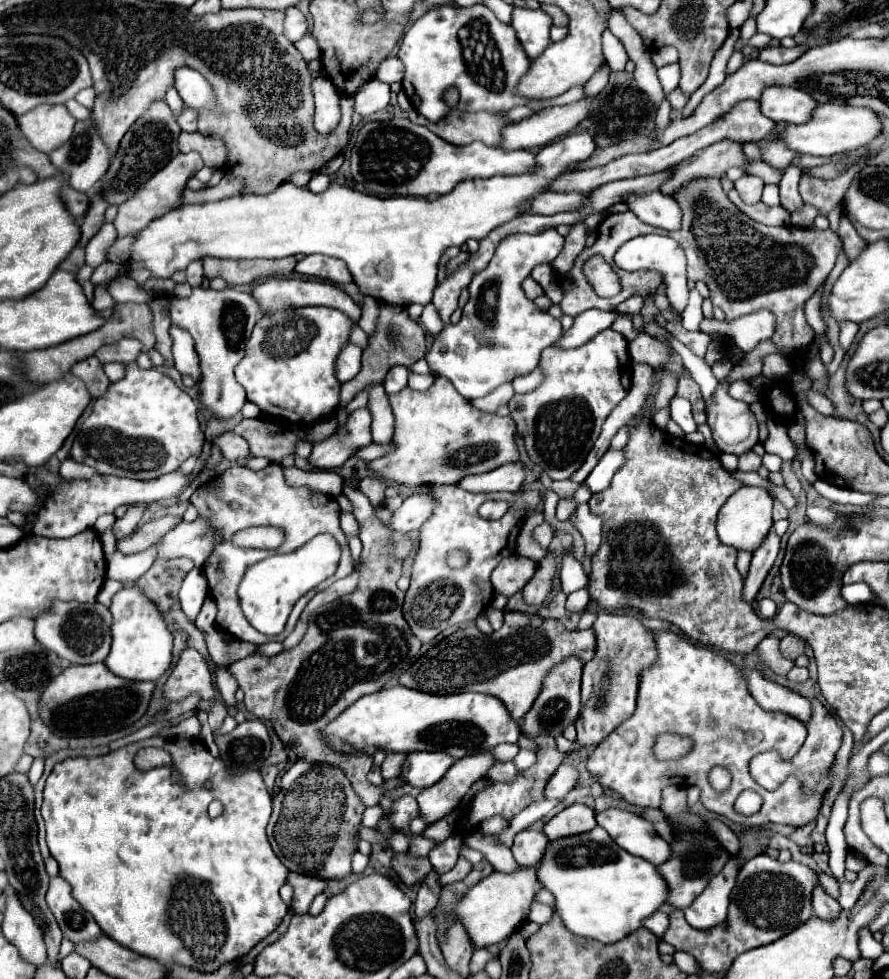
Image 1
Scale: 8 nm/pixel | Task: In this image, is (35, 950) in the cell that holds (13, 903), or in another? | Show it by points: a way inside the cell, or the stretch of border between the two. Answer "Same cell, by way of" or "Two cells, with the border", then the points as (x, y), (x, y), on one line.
Same cell, by way of (26, 927)

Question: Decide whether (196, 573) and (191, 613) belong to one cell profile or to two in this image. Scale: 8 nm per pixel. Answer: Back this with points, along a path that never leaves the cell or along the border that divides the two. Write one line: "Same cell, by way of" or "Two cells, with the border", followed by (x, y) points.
Same cell, by way of (188, 593)

